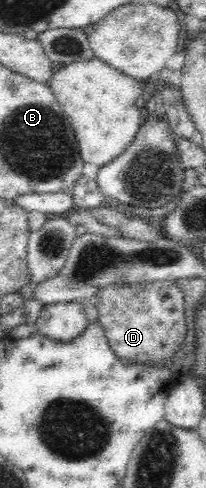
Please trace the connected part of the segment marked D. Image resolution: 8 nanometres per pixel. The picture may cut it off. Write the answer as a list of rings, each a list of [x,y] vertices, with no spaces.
[[[174,281],[122,283],[100,289],[93,298],[99,308],[100,324],[104,327],[108,344],[122,360],[139,361],[144,364],[164,364],[180,349],[186,336],[184,295]]]

